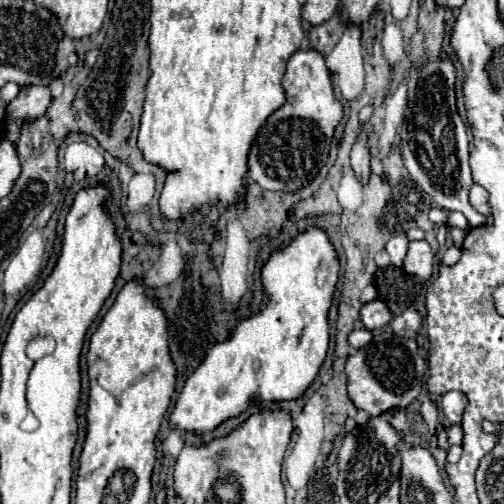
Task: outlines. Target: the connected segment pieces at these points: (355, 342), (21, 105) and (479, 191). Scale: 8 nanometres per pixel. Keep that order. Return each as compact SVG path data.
M366 328L354 330L354 332L348 336L348 342L350 342L350 346L352 346L354 350L358 350L358 348L366 346L370 340L372 340L372 332L370 332L370 330L366 330Z
M24 86L18 96L6 106L6 116L10 120L32 122L48 110L52 102L48 86Z
M472 184L470 188L470 204L476 212L488 216L490 214L490 204L488 204L488 192L480 184Z

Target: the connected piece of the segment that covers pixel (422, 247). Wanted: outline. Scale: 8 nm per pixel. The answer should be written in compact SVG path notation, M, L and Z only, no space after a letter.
M426 240L410 242L408 254L404 258L402 268L404 268L404 272L408 272L412 276L418 276L422 280L428 280L432 276L434 254L432 254L432 250L430 250L430 246L428 246Z

